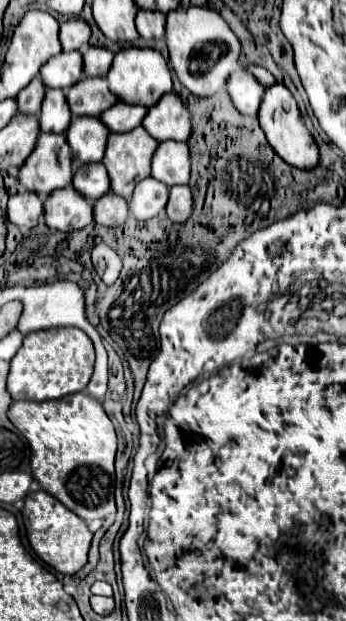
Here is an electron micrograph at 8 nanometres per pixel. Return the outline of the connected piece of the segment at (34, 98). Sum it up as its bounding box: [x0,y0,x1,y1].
[17,77,45,115]

